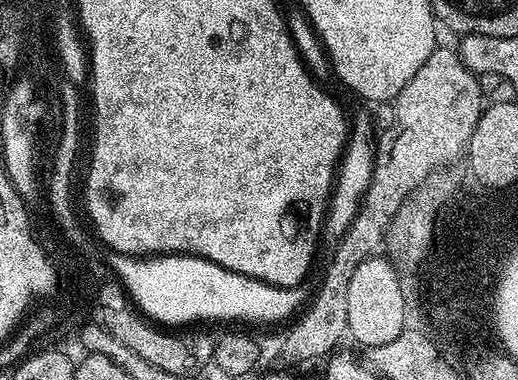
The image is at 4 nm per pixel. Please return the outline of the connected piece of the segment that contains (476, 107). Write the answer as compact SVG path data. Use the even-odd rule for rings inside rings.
M439 45L429 61L417 69L409 85L401 89L393 101L393 125L382 131L375 143L375 164L367 192L363 194L363 202L359 204L347 232L334 244L335 252L327 263L327 272L319 283L319 292L313 295L309 306L295 319L300 318L283 339L283 355L289 362L326 360L338 348L335 346L343 338L348 338L349 281L353 281L357 265L361 265L363 255L371 251L375 238L378 238L386 219L395 210L404 189L419 182L423 175L431 171L431 167L451 159L459 151L461 140L471 139L485 106L483 87L479 83L482 83L480 76L463 64L463 58L454 46Z

